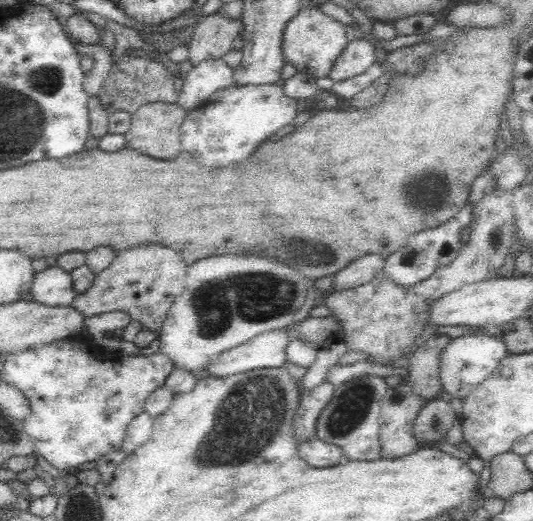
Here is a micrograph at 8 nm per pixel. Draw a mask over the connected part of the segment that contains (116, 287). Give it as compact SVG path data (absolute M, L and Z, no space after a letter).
M140 245L138 249L115 255L110 267L95 275L90 289L77 295L72 304L82 310L86 317L107 311L126 310L130 312L131 319L142 322L143 328L158 332L174 298L182 293L186 270L187 265L172 249Z

